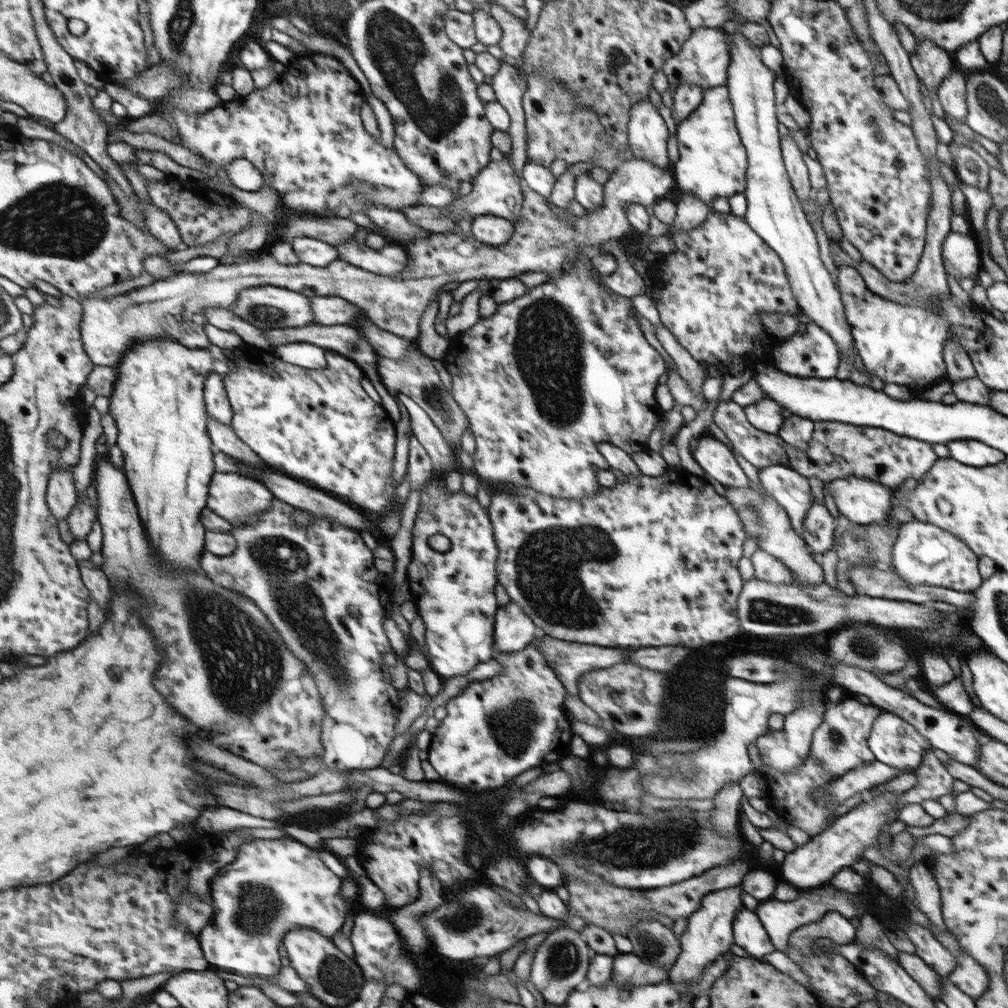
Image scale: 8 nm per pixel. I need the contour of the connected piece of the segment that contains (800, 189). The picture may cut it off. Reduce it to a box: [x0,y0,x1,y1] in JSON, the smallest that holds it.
[781,134,813,200]

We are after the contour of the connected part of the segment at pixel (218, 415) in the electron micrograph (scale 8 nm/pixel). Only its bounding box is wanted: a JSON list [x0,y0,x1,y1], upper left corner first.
[205,372,234,424]

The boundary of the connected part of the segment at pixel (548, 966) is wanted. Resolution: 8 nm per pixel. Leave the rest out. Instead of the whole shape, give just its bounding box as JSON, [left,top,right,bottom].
[528,927,591,1005]

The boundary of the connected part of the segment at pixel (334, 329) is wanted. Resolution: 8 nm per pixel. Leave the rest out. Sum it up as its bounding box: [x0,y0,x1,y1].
[266,322,403,424]

